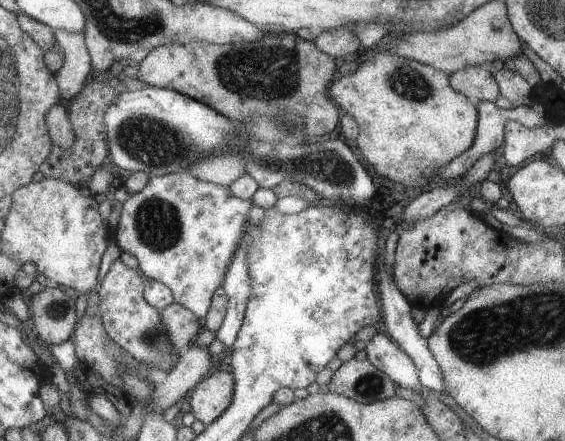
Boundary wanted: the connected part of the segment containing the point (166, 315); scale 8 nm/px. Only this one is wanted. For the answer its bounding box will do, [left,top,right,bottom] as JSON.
[160,303,199,356]

